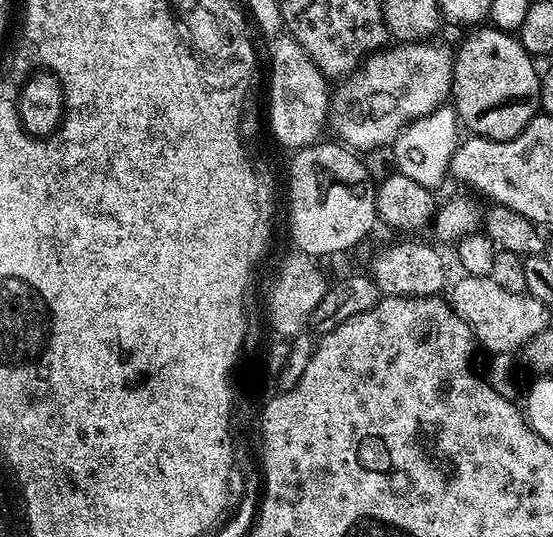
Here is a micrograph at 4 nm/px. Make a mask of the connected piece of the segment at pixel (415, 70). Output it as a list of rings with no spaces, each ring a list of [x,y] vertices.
[[[432,40],[392,45],[367,55],[341,81],[345,82],[331,91],[331,125],[336,125],[339,141],[353,151],[391,147],[413,123],[445,105],[452,93],[453,51],[435,46]]]

